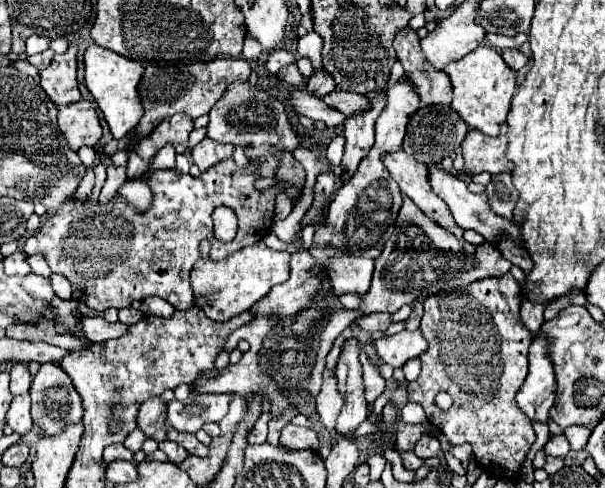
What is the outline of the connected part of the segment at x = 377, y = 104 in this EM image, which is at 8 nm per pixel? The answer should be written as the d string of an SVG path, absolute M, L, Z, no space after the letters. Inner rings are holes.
M399 61L397 65L393 65L393 71L391 71L391 77L387 81L387 85L381 89L381 91L373 91L373 93L367 93L365 97L369 97L369 109L365 109L365 113L355 113L355 115L349 115L347 121L345 121L345 155L343 155L343 165L347 167L347 175L343 177L343 181L347 181L355 171L357 171L357 165L359 161L367 155L369 147L373 145L373 137L375 137L375 121L377 117L381 115L381 109L385 109L385 91L389 91L389 85L393 85L393 81L401 79L405 75L403 66Z

